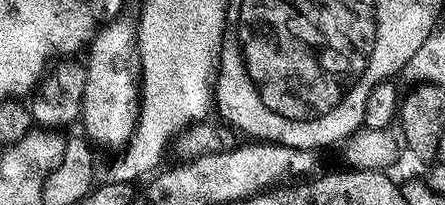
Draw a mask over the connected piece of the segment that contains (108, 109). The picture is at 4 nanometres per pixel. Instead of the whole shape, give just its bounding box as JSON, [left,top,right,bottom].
[82,17,140,147]

